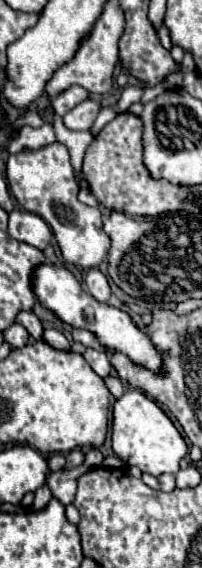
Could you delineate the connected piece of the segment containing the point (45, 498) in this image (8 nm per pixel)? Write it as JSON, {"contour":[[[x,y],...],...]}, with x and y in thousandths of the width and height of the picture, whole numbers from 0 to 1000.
{"contour":[[[223,854],[213,861],[193,861],[193,864],[173,868],[173,882],[163,882],[163,889],[153,889],[153,900],[193,900],[193,896],[213,896],[243,882],[252,882],[252,864],[243,864],[233,854]]]}

